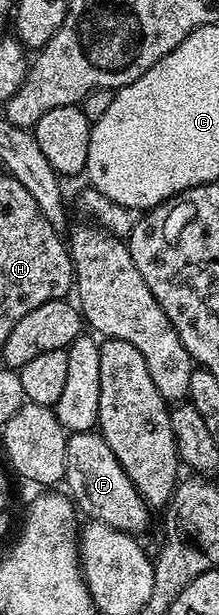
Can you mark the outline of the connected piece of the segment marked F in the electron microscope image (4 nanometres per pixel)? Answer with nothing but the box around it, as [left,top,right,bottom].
[64,430,151,535]

